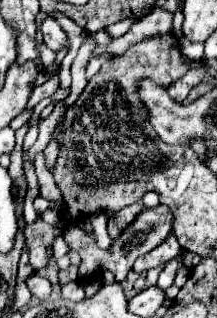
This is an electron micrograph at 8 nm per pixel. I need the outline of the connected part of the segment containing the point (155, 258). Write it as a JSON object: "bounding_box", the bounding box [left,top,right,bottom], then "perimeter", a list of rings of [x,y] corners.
{"bounding_box":[134,232,182,272],"perimeter":[[[172,232],[160,246],[156,246],[154,250],[150,250],[146,256],[138,258],[138,260],[134,262],[134,268],[136,268],[136,272],[146,272],[146,270],[150,270],[150,268],[154,268],[154,266],[158,266],[158,264],[162,264],[162,262],[172,260],[172,258],[178,256],[180,252],[182,252],[182,250],[180,250],[180,244],[176,242],[176,234]]]}

